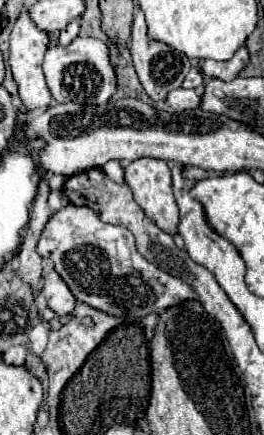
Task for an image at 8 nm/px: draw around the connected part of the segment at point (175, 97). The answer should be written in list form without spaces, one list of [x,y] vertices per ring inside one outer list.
[[[177,88],[171,90],[165,98],[165,104],[175,110],[175,112],[183,112],[183,110],[191,110],[197,108],[201,104],[201,96],[197,94],[197,90],[185,90],[185,88]]]

